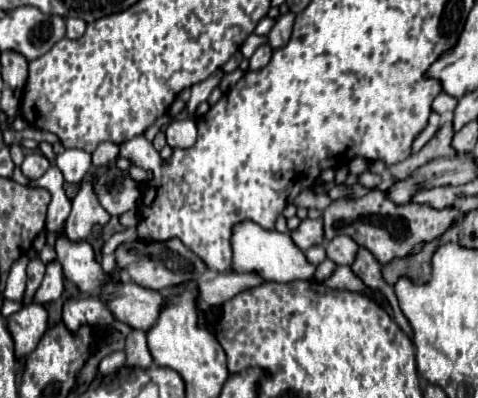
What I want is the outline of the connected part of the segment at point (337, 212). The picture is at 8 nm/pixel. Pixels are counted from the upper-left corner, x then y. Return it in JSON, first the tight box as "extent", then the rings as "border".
{"extent":[323,190,461,264],"border":[[[373,190],[359,200],[335,200],[329,208],[323,210],[323,230],[325,242],[333,240],[339,234],[347,234],[357,244],[369,248],[381,264],[387,264],[397,256],[417,252],[423,242],[441,236],[457,218],[461,218],[461,212],[455,206],[445,210],[431,210],[427,206],[411,202],[401,208],[387,200],[385,192]]]}

